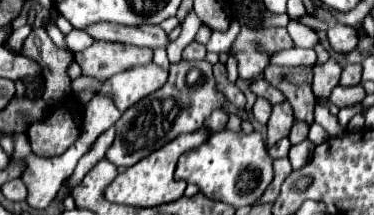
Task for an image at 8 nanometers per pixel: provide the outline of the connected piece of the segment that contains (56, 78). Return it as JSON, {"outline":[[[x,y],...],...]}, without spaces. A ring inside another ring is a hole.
{"outline":[[[37,27],[29,33],[29,37],[23,41],[21,55],[37,61],[43,67],[43,79],[45,79],[45,103],[59,105],[63,97],[71,91],[71,79],[67,77],[67,67],[71,65],[73,57],[69,51],[57,47],[43,27]]]}

